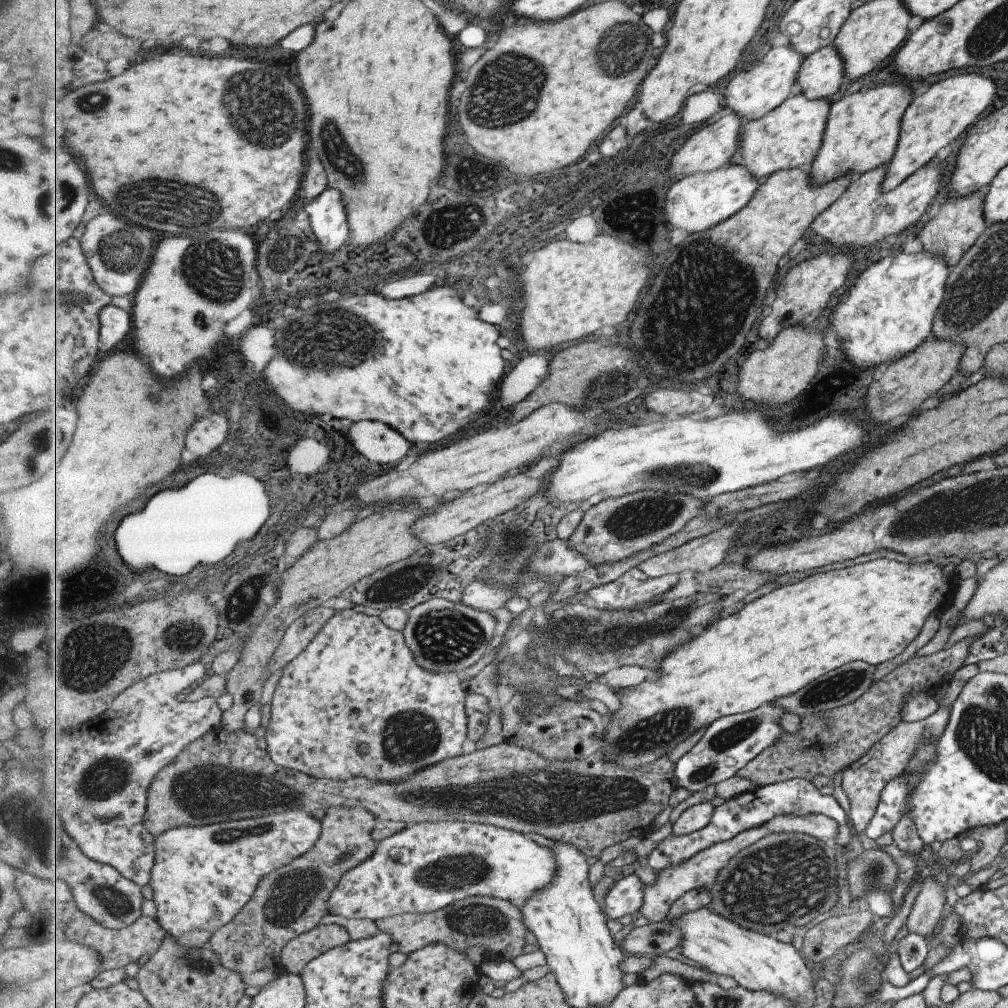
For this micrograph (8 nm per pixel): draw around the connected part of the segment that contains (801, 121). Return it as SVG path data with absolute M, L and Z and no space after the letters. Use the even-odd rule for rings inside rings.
M797 92L768 116L742 125L741 147L731 164L748 167L759 181L767 180L778 171L811 165L822 148L830 110L832 105L826 99L810 100L806 93Z

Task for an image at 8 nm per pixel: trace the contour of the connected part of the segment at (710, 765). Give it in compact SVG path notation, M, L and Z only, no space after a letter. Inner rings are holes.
M766 703L759 709L724 717L711 724L701 740L678 762L678 786L687 788L693 794L720 784L724 780L730 780L732 776L737 776L743 768L746 768L766 749L781 741L786 733L782 726L782 718L788 712L789 710L782 705Z

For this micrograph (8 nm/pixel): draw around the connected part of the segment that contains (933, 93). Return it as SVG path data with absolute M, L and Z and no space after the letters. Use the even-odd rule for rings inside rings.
M978 71L958 72L950 74L946 80L930 86L924 93L919 92L916 94L901 118L898 144L893 157L887 162L885 179L882 181L881 190L884 193L894 190L911 174L928 164L944 146L954 142L988 106L992 107L992 98L996 94L995 81L983 77L978 74Z

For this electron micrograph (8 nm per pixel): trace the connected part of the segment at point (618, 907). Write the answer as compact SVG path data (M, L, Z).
M632 873L628 876L621 876L617 882L608 888L608 894L604 903L606 914L609 918L622 918L622 916L640 915L640 910L645 905L647 885L638 876Z

